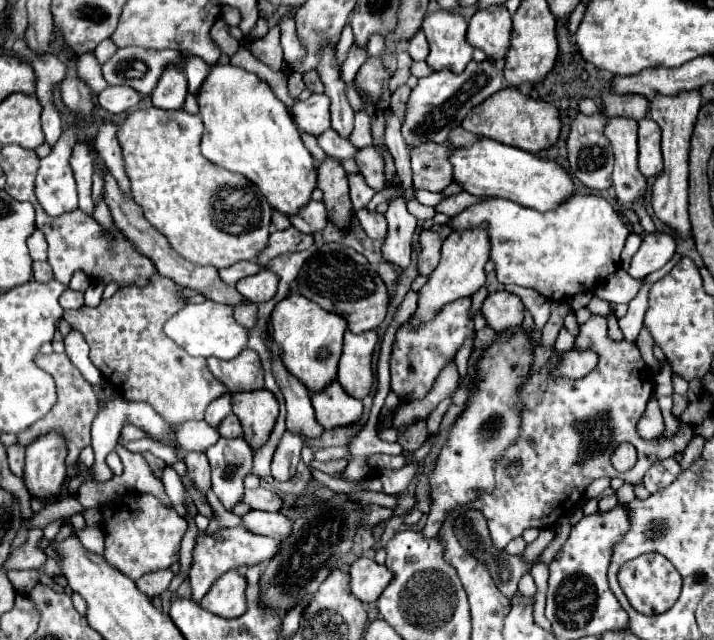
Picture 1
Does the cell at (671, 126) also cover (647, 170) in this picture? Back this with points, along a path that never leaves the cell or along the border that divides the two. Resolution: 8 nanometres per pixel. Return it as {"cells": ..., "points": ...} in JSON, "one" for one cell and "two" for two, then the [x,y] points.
{"cells":"two","points":[[648,115],[661,129],[661,152],[664,170],[661,175],[656,177]]}

